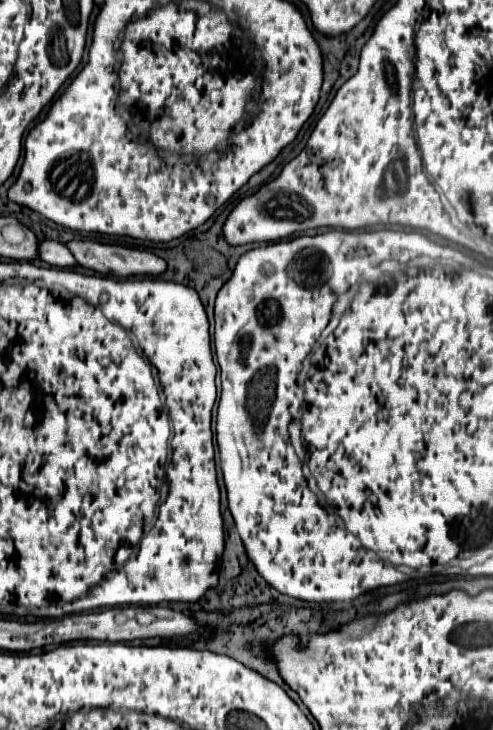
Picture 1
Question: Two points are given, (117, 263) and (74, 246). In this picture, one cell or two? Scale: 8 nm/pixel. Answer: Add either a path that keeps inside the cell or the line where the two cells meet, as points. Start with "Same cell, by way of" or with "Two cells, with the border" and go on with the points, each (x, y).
Same cell, by way of (101, 254)

